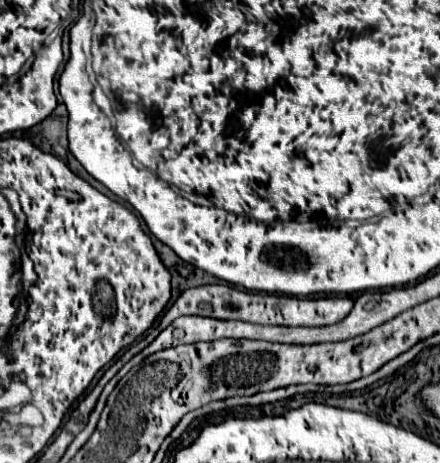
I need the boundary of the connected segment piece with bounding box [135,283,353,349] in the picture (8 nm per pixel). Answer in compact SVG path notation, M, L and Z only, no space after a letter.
M203 285L195 289L187 289L179 295L179 299L169 307L169 311L161 317L159 325L153 327L143 341L139 341L135 347L143 349L145 345L151 343L155 335L159 335L167 325L171 325L177 317L181 315L199 315L199 317L213 317L213 319L239 319L247 323L261 323L261 325L309 325L309 327L319 327L319 325L331 325L341 321L353 307L353 301L349 297L319 297L319 299L309 299L309 297L291 297L291 295L269 295L269 293L251 293L251 291L241 291L231 285Z

